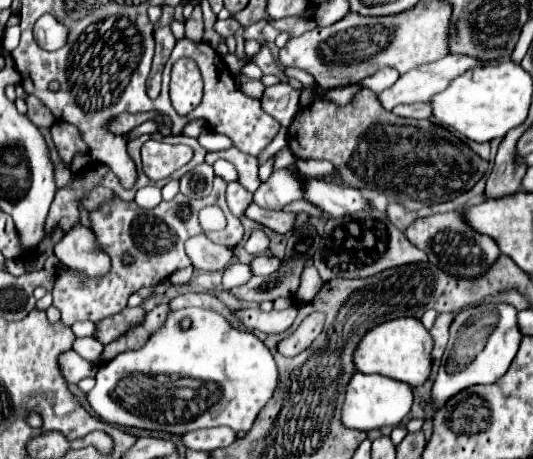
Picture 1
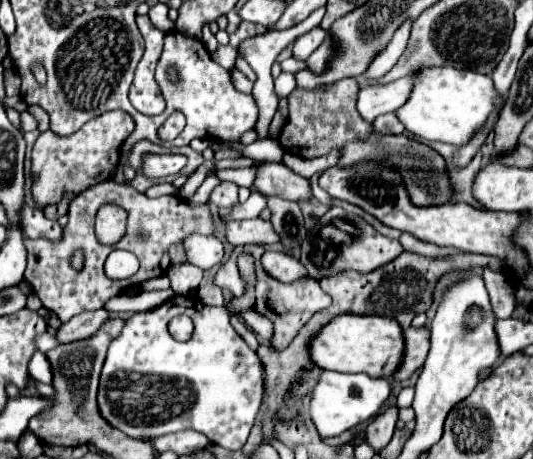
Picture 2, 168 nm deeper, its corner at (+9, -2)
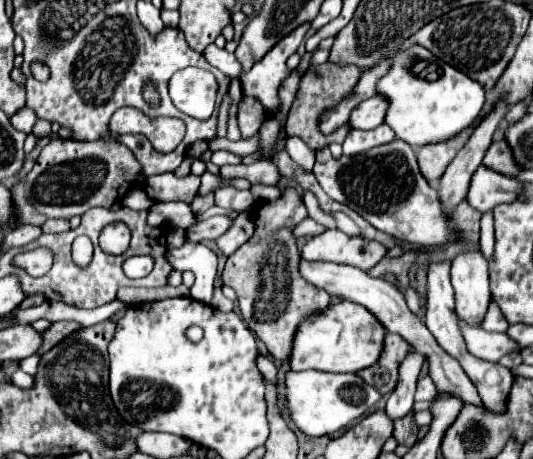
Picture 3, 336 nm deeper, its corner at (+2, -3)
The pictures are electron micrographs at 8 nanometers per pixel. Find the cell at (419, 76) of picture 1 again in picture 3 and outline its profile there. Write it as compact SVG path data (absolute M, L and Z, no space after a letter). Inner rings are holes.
M374 95L366 101L362 101L352 113L350 113L350 127L354 129L374 129L384 123L386 115L386 99L380 99L380 95Z

